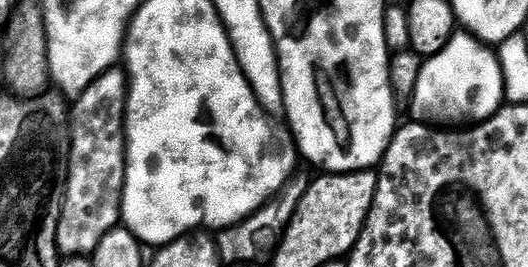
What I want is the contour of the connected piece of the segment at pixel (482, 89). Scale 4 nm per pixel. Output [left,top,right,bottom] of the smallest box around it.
[411,31,505,127]

